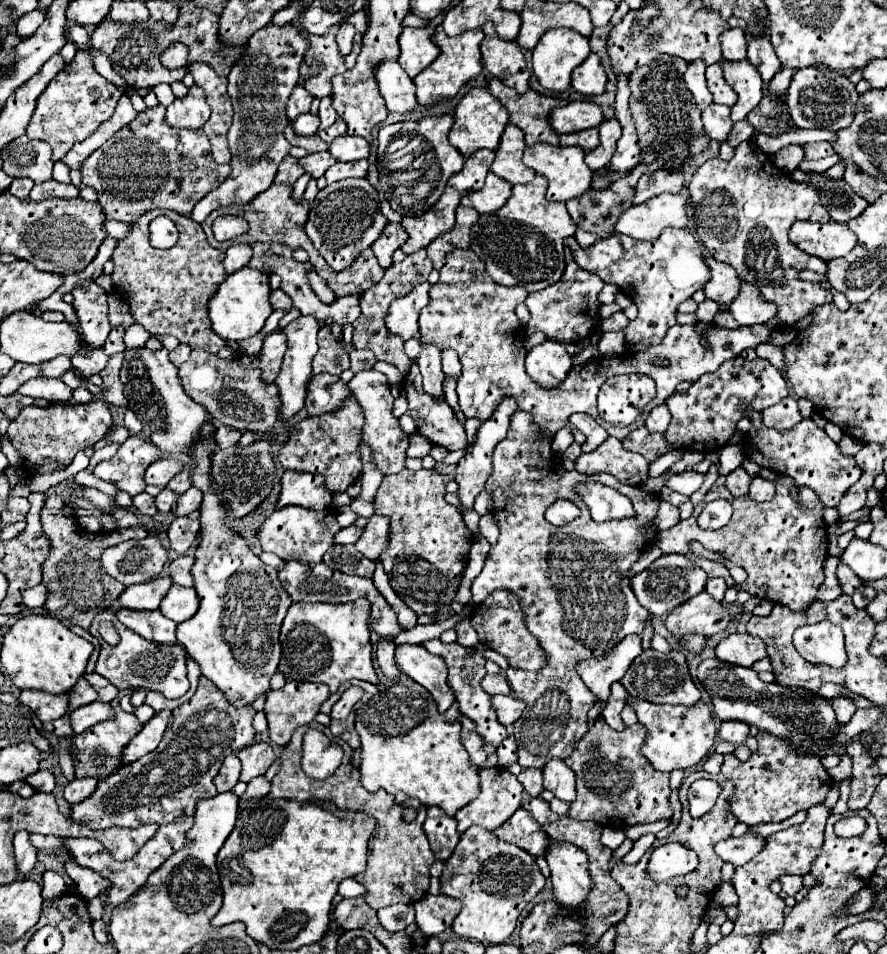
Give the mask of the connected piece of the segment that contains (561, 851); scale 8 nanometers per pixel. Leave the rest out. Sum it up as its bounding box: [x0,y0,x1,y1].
[546,840,592,912]

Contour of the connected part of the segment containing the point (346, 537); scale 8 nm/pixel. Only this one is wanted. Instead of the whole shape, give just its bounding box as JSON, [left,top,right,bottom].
[336,526,364,544]

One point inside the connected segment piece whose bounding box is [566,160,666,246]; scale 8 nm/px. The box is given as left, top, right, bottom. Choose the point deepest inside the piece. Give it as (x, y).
(595, 213)

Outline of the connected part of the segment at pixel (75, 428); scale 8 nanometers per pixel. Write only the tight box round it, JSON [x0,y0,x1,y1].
[8,400,112,468]

